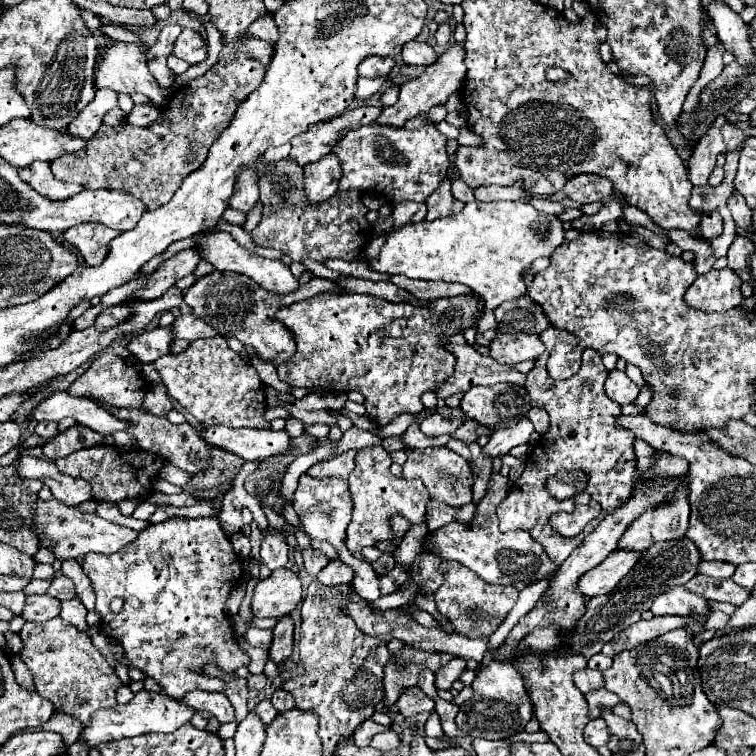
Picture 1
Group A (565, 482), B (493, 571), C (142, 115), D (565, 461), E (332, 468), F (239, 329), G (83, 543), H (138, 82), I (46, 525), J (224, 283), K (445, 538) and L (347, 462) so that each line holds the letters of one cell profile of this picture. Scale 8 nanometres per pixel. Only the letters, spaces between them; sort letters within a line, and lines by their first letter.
A
B K
C
D
E L
F J
G I
H

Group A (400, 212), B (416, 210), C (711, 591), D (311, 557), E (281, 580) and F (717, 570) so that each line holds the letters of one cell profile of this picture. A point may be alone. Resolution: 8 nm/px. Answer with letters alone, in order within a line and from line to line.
A B
C
D
E
F

